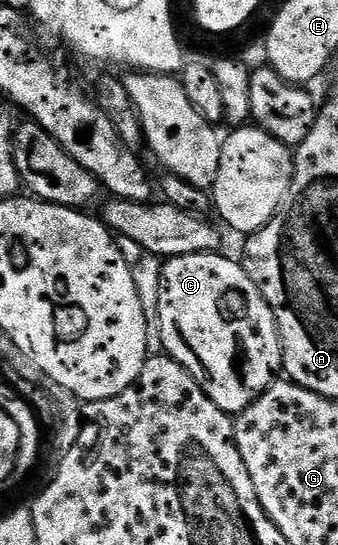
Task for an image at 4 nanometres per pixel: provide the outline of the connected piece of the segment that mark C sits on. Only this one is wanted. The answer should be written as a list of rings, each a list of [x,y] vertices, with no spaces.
[[[225,253],[184,255],[183,257],[164,260],[161,269],[159,329],[163,333],[164,354],[179,365],[183,365],[183,369],[187,369],[187,373],[191,373],[191,377],[195,377],[195,381],[201,386],[203,393],[207,393],[207,397],[211,397],[211,401],[215,401],[215,405],[219,405],[219,409],[223,409],[231,417],[240,415],[243,409],[250,407],[275,382],[283,367],[281,362],[281,334],[277,328],[275,313],[271,309],[271,305],[267,305],[267,301],[263,297],[263,293],[259,293],[255,281],[251,281],[251,277],[247,277],[244,266],[238,260],[236,263],[235,260],[228,259]]]

